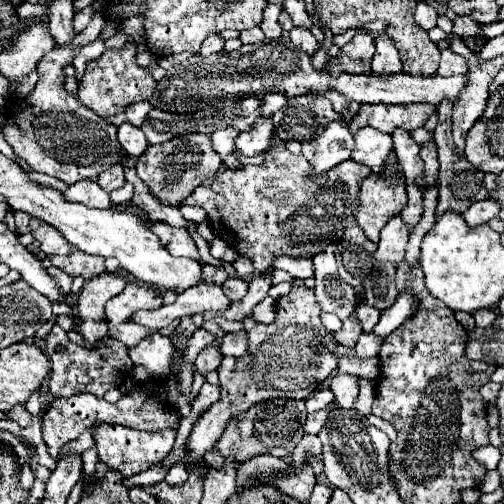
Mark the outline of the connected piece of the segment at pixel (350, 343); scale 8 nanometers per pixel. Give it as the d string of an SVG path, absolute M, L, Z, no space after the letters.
M352 314L350 318L344 320L342 330L334 334L334 340L340 342L340 344L344 344L344 346L348 346L348 348L354 348L356 342L358 342L358 336L360 336L360 334L362 334L362 326L360 326L356 314Z

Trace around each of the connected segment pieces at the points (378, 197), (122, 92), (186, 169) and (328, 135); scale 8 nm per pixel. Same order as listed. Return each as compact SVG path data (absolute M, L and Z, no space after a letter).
M394 154L390 156L392 160L382 168L382 172L378 174L370 174L362 184L360 184L360 206L356 208L354 216L356 216L356 222L360 224L360 228L364 230L364 234L374 242L378 244L380 240L380 230L386 226L386 222L392 218L392 216L398 216L404 206L408 204L406 200L406 180L404 180L404 174L400 172L400 166L396 164L394 160Z
M128 40L122 48L106 48L100 58L88 62L86 74L78 84L78 100L98 116L112 116L132 102L148 100L154 94L154 88L156 80L146 68L136 64L136 42Z
M190 134L182 138L168 140L166 144L148 146L144 154L138 156L138 176L148 186L150 194L158 198L164 206L180 206L196 186L214 180L216 172L220 170L222 160L210 146L210 136L206 134Z
M346 120L332 122L318 138L306 140L302 144L302 156L310 162L312 172L326 172L336 164L350 158L354 148L354 138L348 132Z

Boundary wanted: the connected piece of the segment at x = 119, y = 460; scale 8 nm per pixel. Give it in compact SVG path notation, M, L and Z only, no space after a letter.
M100 424L94 440L96 440L96 448L98 448L98 456L104 464L108 464L110 468L118 470L124 476L132 476L138 474L142 470L148 470L152 464L162 462L174 442L176 442L176 430L160 430L160 432L144 432L144 430L136 430L136 428L126 428L126 426L118 426L118 424Z

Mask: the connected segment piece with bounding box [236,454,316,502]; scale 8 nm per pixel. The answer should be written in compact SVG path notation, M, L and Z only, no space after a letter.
M260 454L236 466L238 494L250 486L260 486L260 484L274 484L274 488L278 488L286 496L292 496L294 500L300 500L300 502L308 502L310 492L316 484L316 478L310 468L298 470L296 474L294 468L288 466L282 458L276 458L270 454Z

